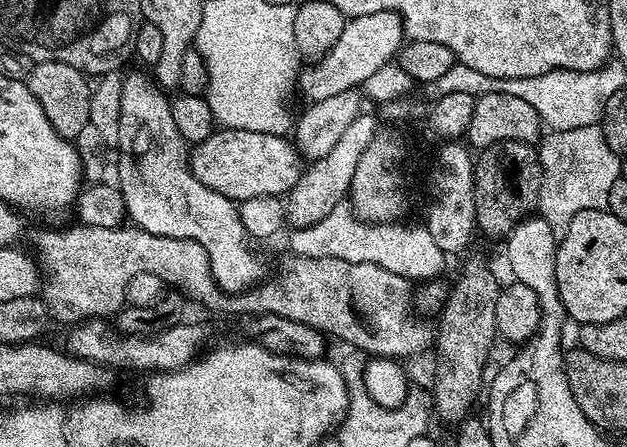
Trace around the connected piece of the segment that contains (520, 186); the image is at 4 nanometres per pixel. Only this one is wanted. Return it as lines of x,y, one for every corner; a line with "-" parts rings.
497,142
477,155
474,168
474,221
490,238
505,239
524,219
538,210
542,166
539,151
531,143

